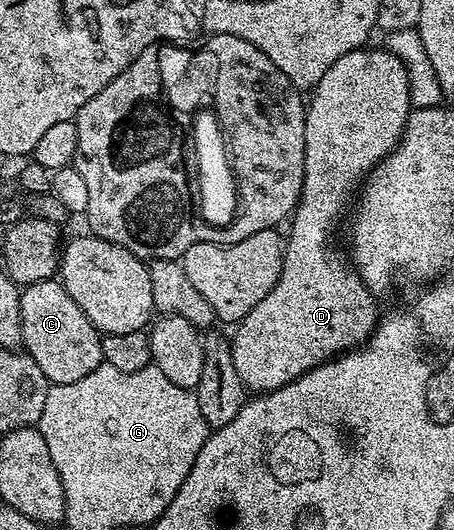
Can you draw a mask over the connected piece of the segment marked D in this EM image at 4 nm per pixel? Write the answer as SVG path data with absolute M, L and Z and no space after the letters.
M385 48L370 49L353 50L340 56L309 95L304 124L304 184L298 207L288 222L290 235L287 233L284 238L282 271L272 292L233 327L232 364L236 364L236 372L247 391L269 392L294 382L321 362L361 347L378 327L380 309L374 303L375 295L357 269L347 259L347 263L342 259L340 251L333 250L334 242L330 239L330 233L337 228L346 205L348 210L360 183L402 141L412 109L405 64Z

